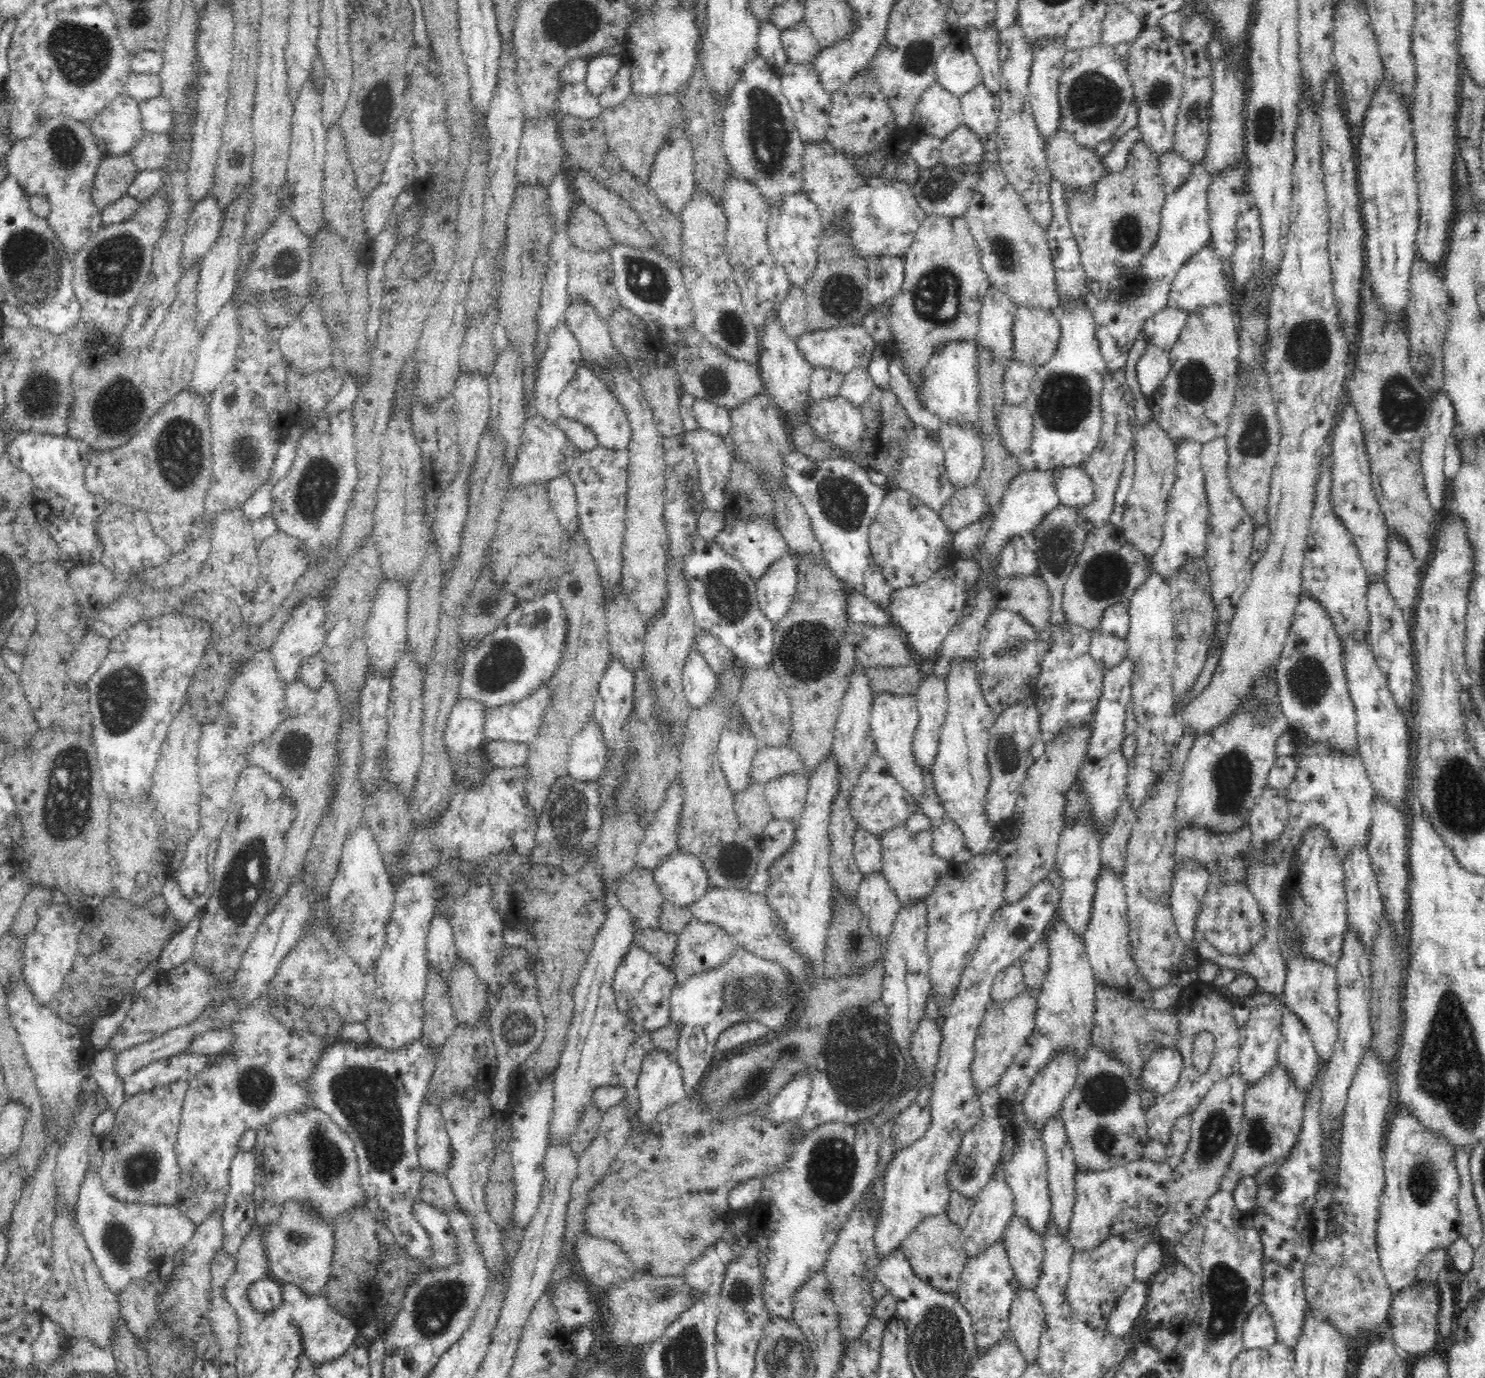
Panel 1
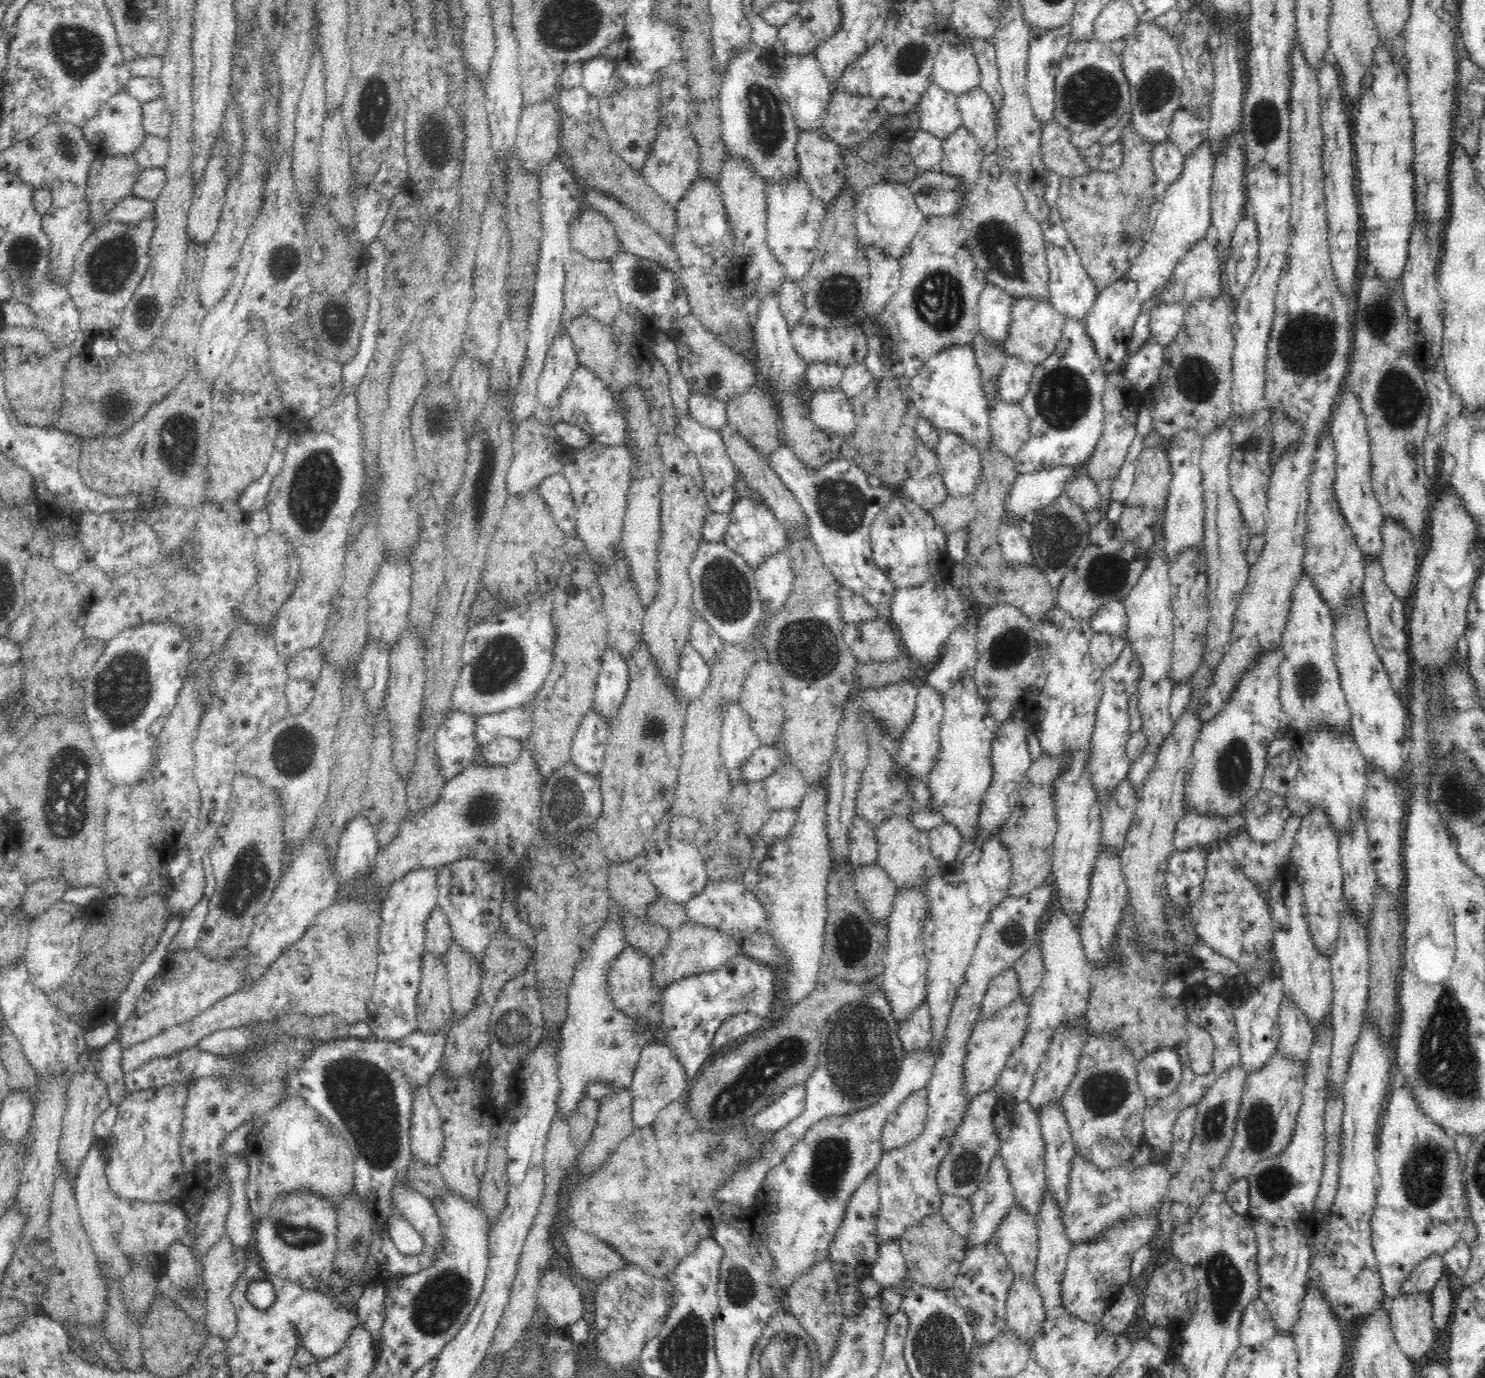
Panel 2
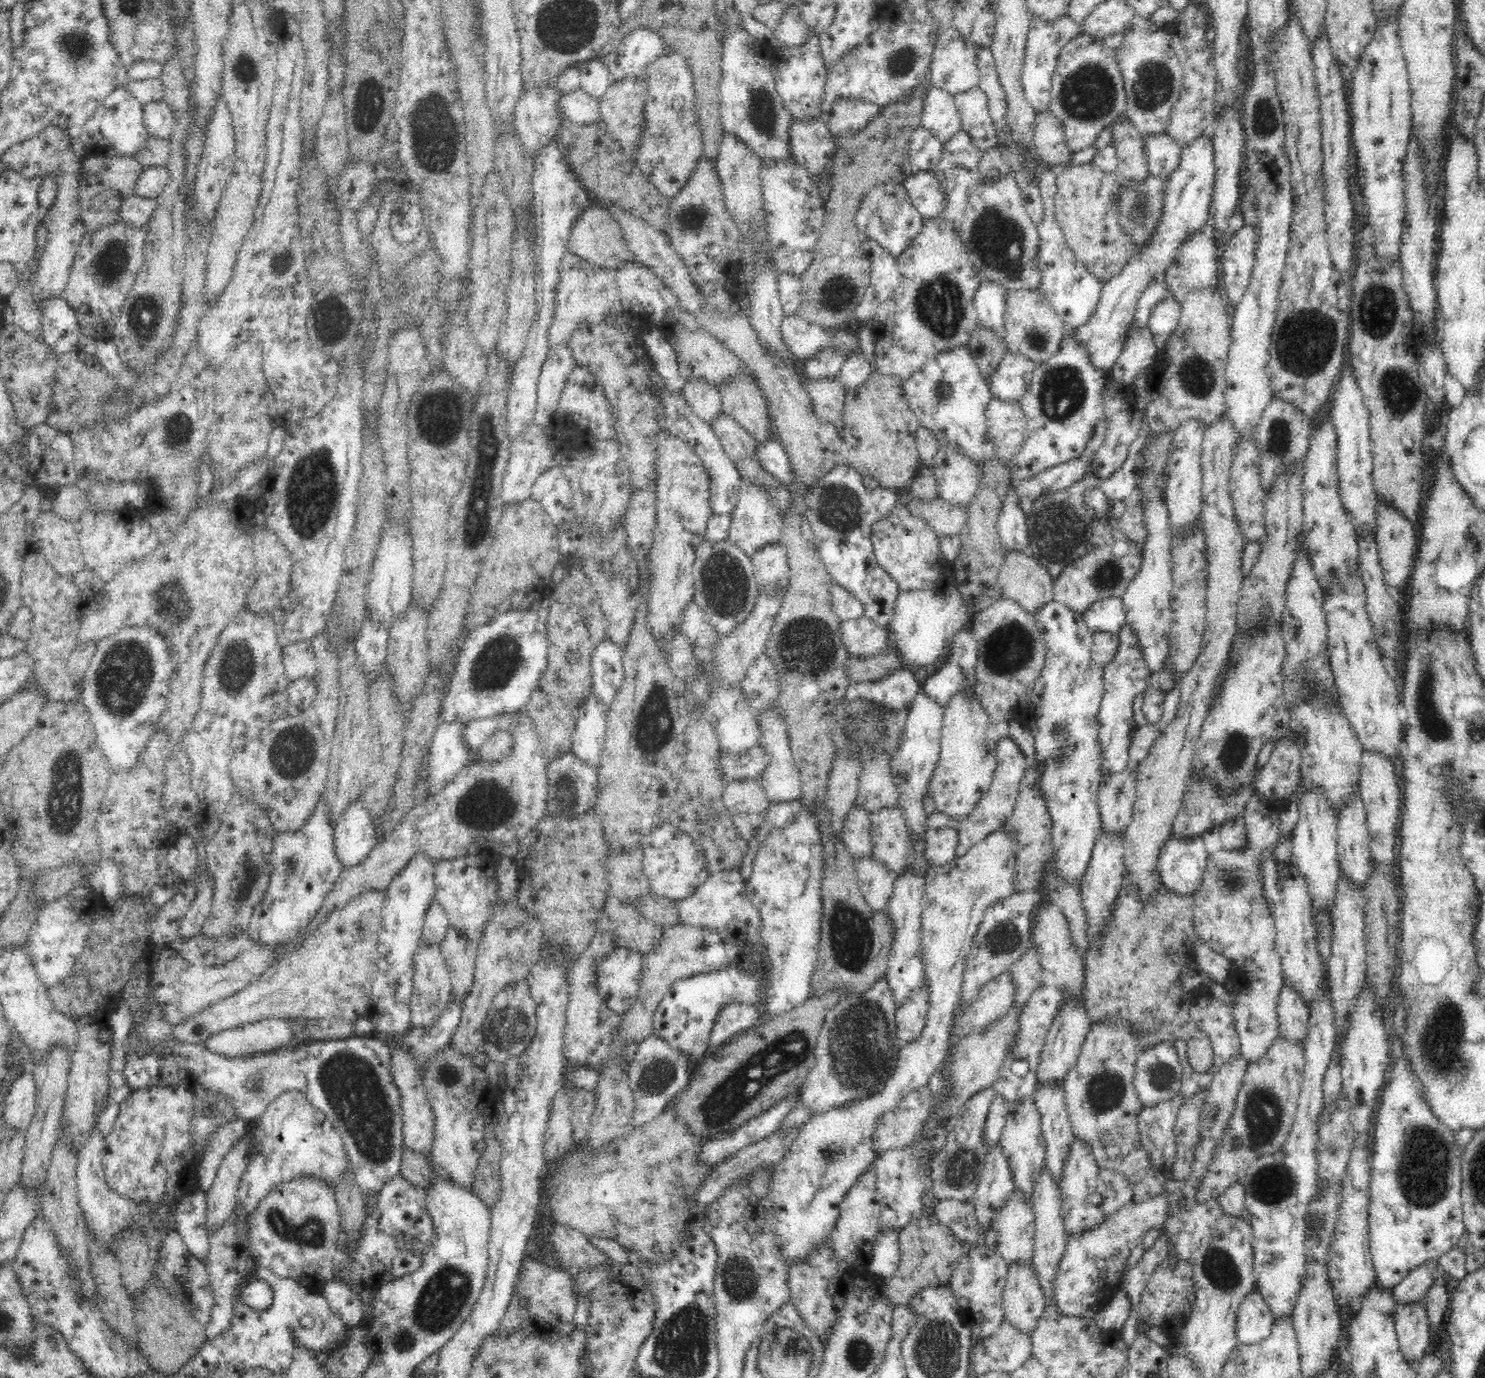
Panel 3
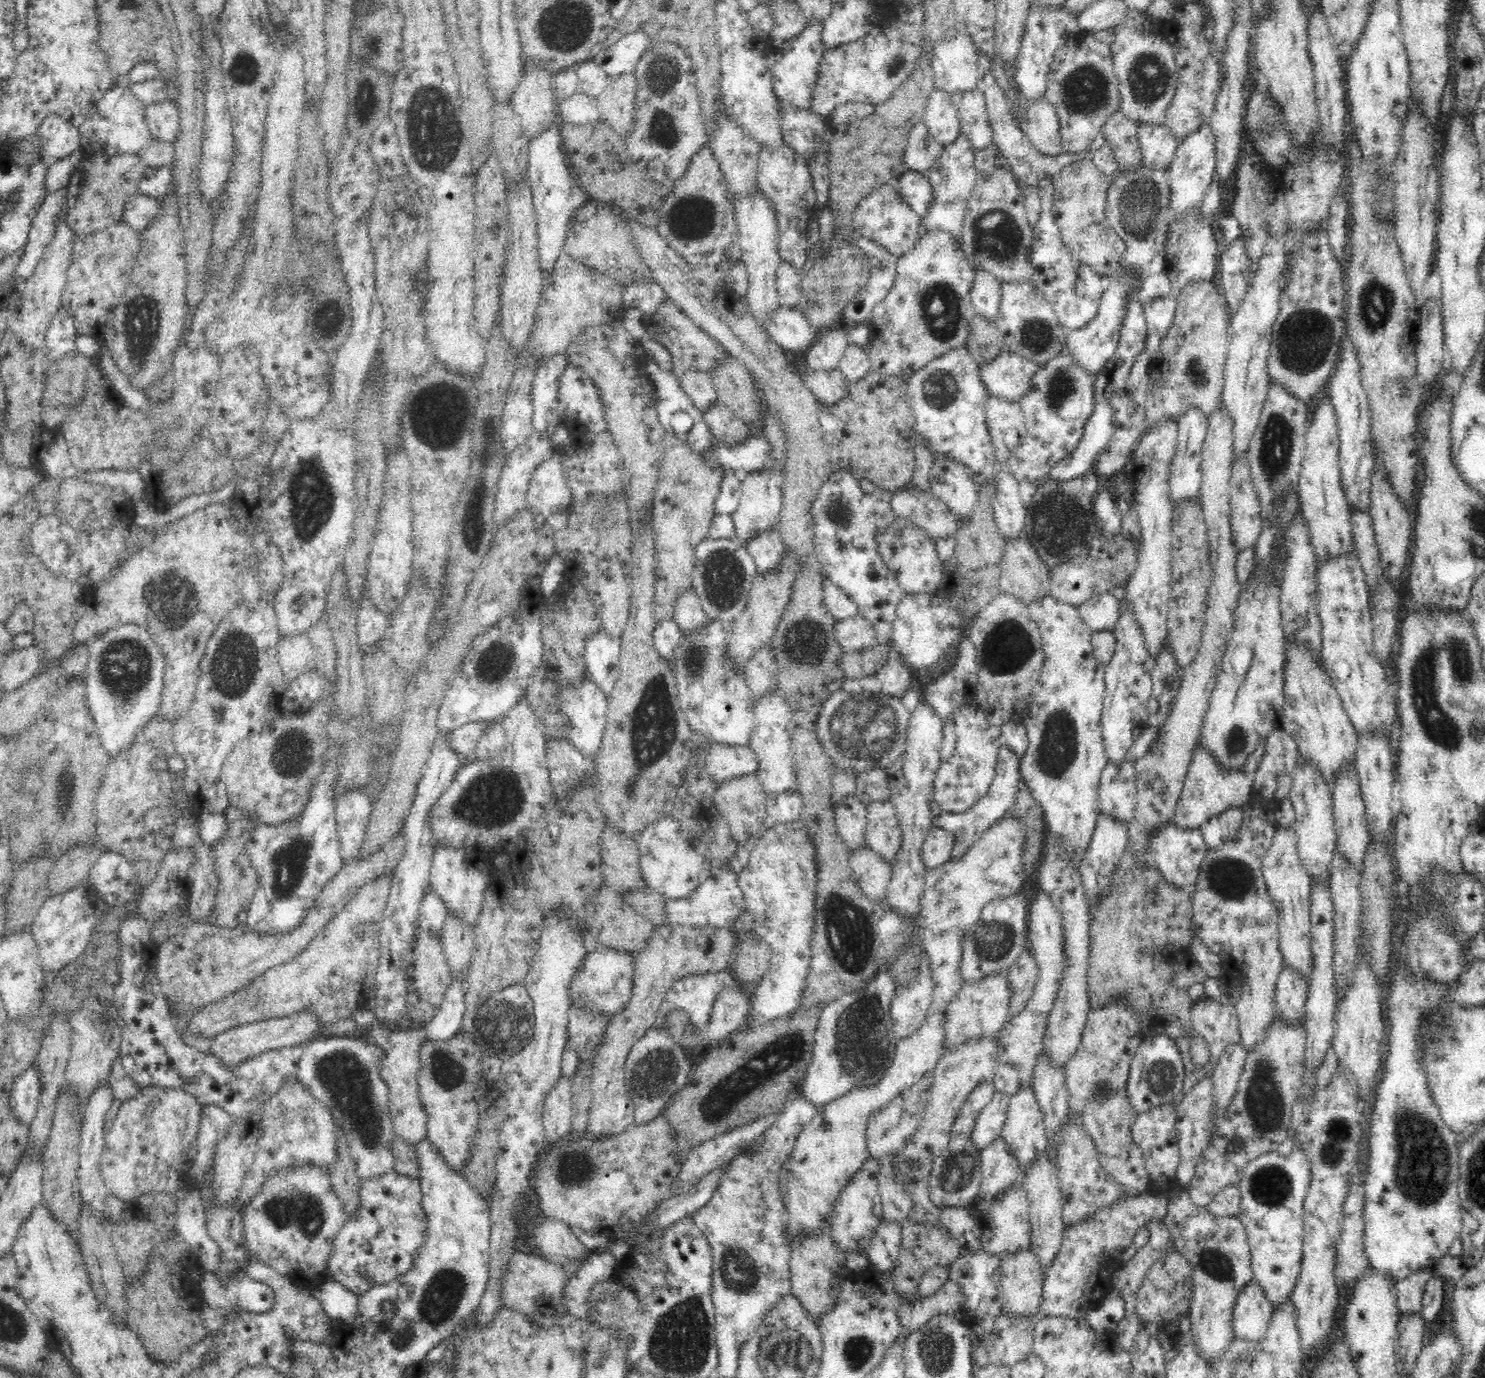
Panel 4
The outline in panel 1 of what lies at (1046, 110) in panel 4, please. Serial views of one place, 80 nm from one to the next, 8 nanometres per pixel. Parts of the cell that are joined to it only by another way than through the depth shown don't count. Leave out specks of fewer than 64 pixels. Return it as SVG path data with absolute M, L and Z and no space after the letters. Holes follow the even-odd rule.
M1061 126L1048 137L1046 162L1053 178L1066 187L1085 193L1091 184L1108 176L1109 172L1093 149L1076 143L1072 134Z

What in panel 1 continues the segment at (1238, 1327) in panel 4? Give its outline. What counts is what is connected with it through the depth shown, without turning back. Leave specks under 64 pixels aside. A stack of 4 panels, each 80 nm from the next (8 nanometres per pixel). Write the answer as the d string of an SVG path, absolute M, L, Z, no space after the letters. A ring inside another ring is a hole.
M1260 1301L1251 1310L1242 1327L1243 1348L1262 1351L1277 1342L1277 1332L1267 1311L1266 1305Z

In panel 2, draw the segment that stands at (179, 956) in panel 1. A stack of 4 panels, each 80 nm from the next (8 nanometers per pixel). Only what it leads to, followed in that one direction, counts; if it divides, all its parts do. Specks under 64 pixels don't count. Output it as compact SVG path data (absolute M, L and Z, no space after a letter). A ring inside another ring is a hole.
M202 897L200 902L197 902L197 905L187 912L179 931L176 933L174 940L169 944L167 951L173 953L196 947L204 928L204 920L206 920L208 910L209 900L206 897Z

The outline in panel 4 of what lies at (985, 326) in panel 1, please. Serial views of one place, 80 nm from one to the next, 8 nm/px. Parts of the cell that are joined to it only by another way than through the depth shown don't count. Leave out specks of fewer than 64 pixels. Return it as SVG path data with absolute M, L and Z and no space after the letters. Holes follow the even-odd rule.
M975 268L974 286L970 292L971 305L976 314L994 322L1000 306L1001 284L996 277L983 268Z

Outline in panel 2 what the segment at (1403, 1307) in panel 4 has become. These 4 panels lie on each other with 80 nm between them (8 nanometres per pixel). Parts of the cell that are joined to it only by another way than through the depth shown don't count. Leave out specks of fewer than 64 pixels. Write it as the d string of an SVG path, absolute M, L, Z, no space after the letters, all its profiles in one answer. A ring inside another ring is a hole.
M1439 1254L1428 1256L1416 1266L1407 1281L1401 1286L1401 1294L1430 1293L1444 1274L1444 1263Z

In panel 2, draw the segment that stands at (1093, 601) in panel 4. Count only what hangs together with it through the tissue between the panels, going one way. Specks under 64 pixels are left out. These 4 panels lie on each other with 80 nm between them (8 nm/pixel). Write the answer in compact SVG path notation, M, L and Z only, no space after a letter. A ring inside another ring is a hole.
M1108 601L1100 605L1089 624L1095 633L1124 636L1128 626L1124 601Z

